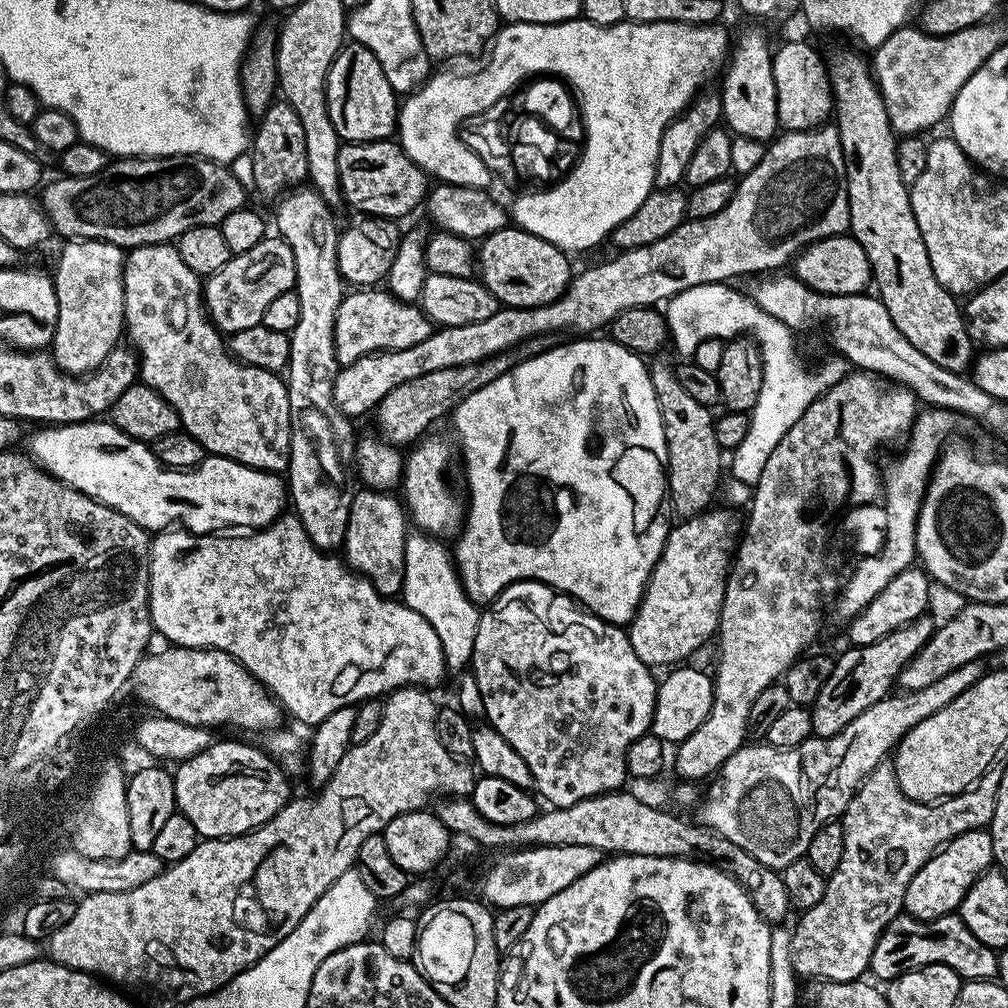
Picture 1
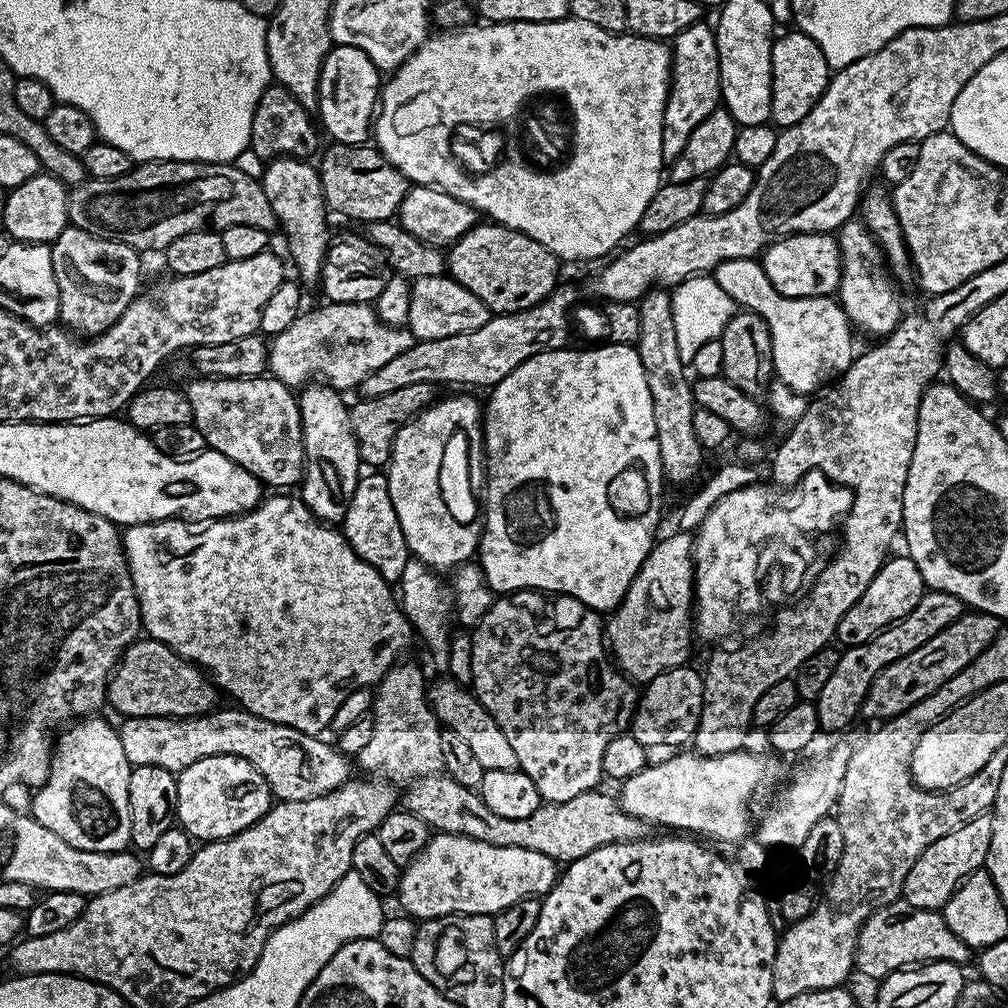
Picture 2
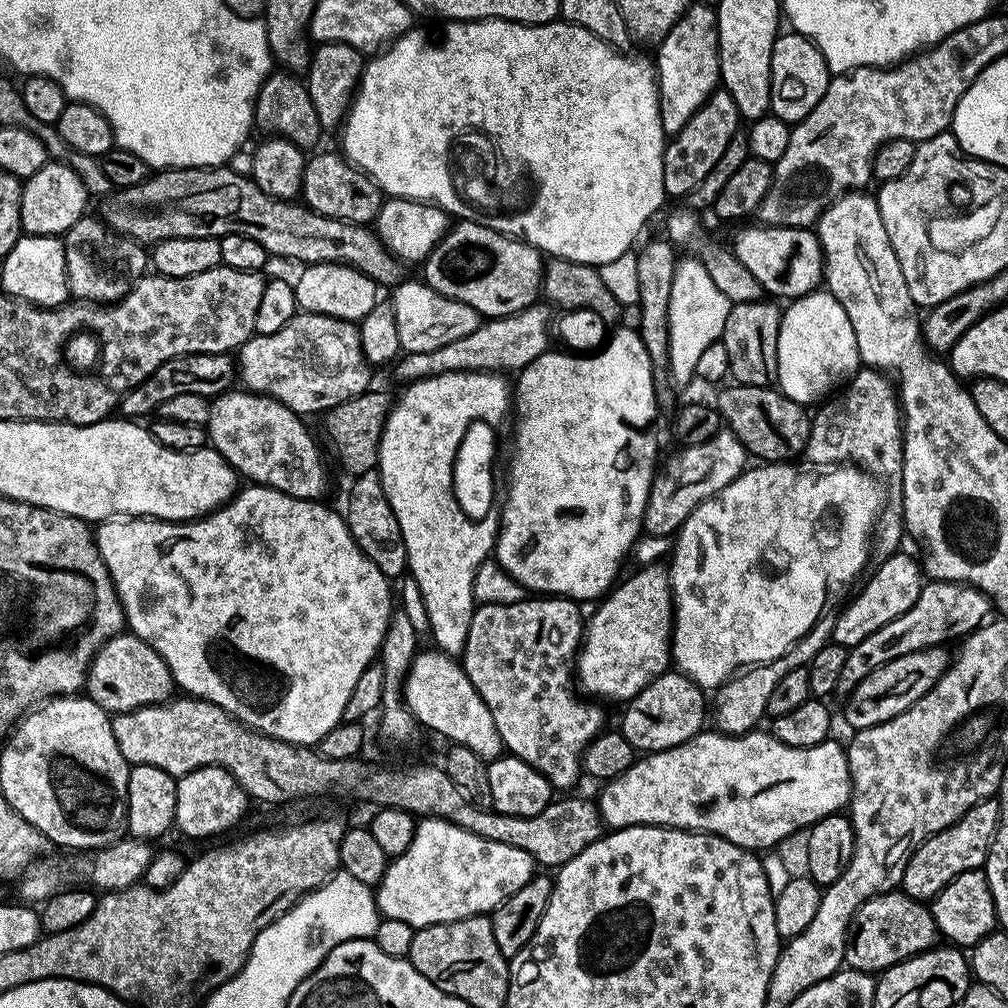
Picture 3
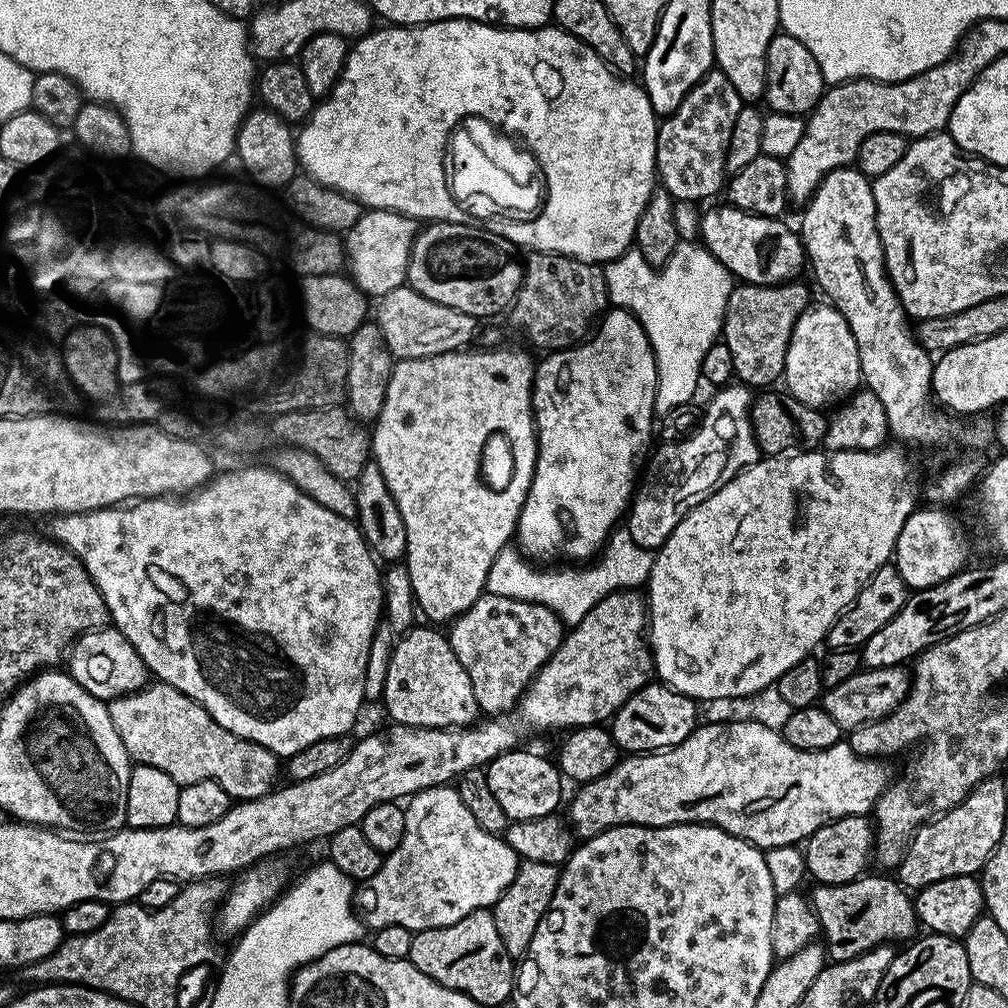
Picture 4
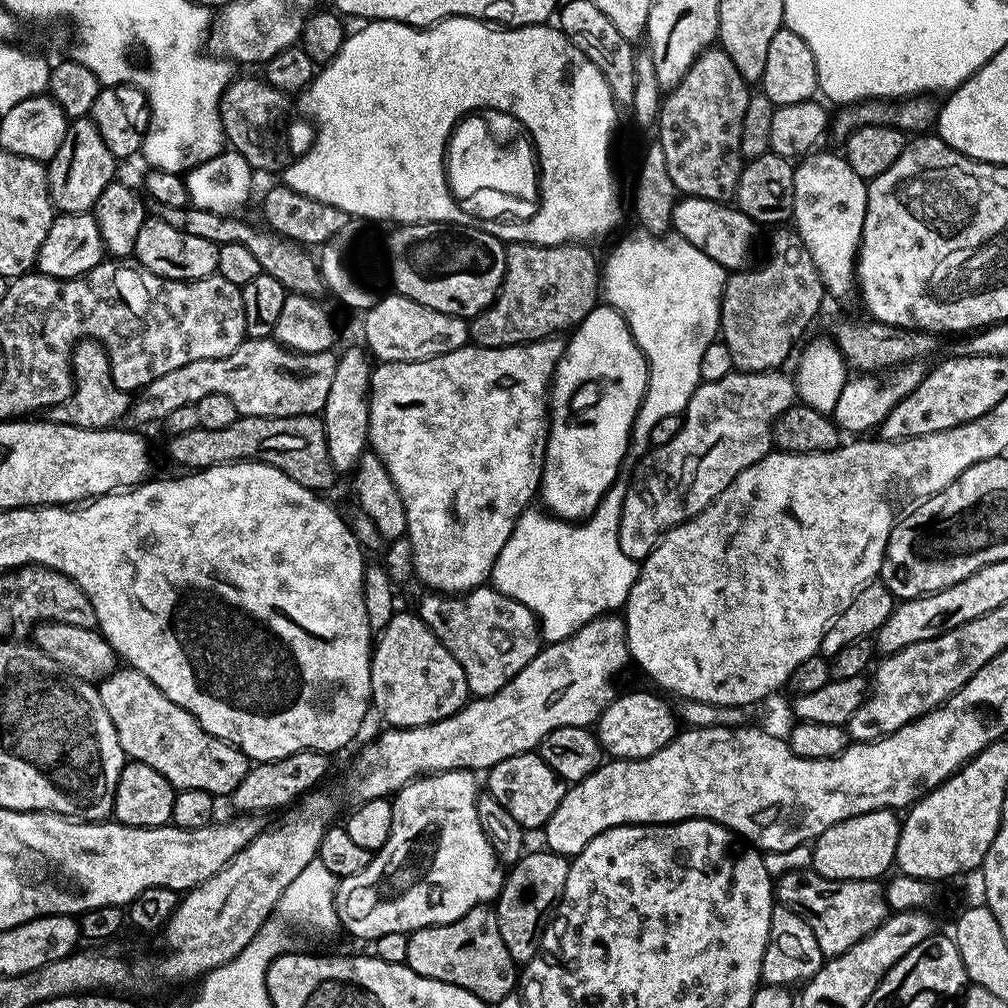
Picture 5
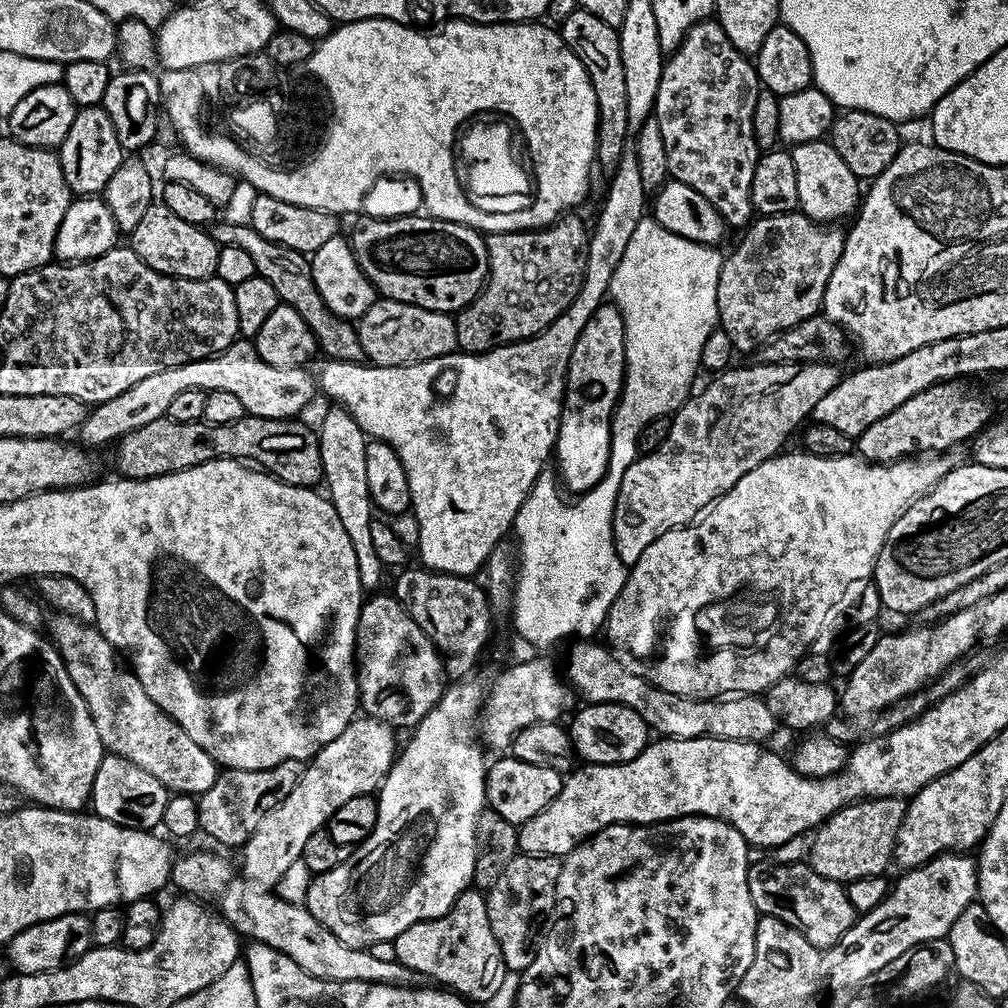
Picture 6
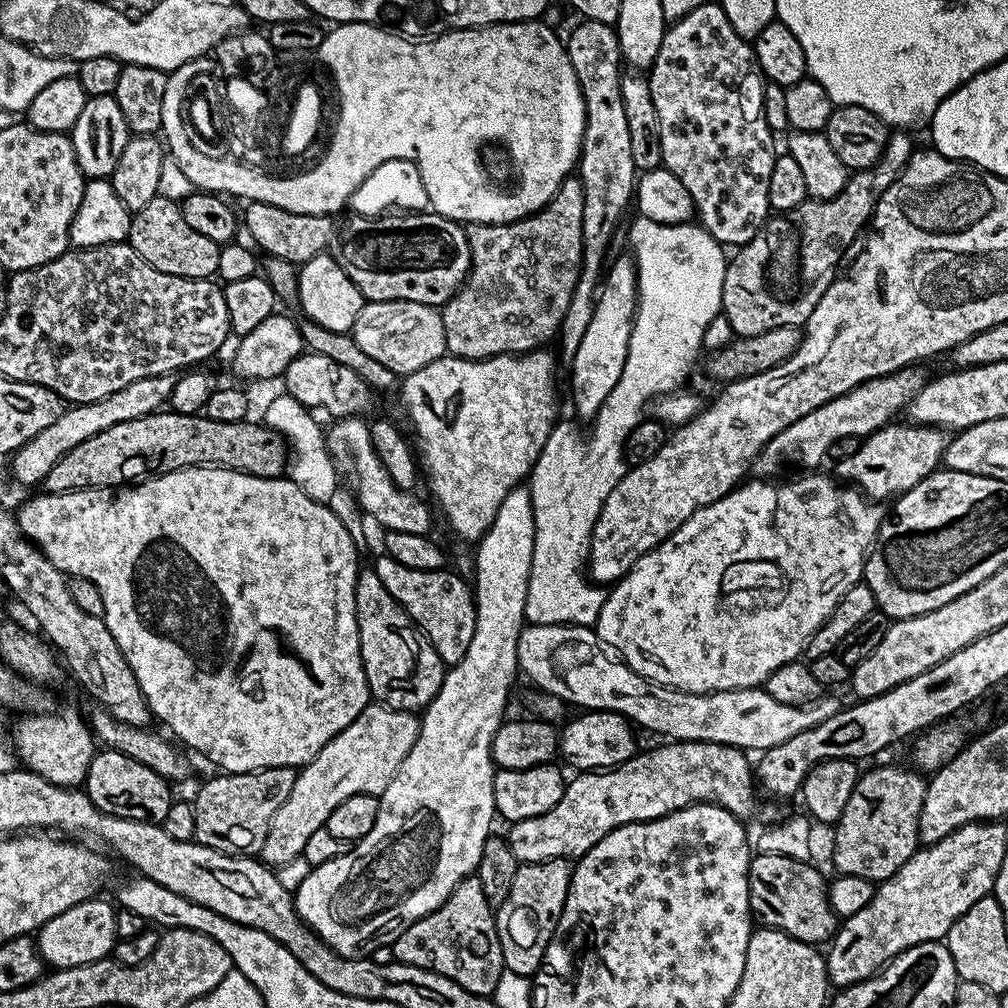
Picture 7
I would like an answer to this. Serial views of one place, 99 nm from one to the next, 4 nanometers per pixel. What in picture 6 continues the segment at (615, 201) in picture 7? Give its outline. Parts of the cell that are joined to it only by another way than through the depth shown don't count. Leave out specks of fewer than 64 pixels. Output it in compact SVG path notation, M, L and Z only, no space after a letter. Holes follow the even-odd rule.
M576 8L564 20L564 25L559 25L559 34L568 44L570 50L588 71L588 77L592 80L594 94L596 95L596 105L598 106L598 122L596 123L596 158L595 163L600 164L606 170L615 168L616 163L622 158L622 150L626 146L628 137L628 115L626 114L626 77L622 75L622 54L620 53L620 33L617 29L612 28L602 18L590 14L585 8Z

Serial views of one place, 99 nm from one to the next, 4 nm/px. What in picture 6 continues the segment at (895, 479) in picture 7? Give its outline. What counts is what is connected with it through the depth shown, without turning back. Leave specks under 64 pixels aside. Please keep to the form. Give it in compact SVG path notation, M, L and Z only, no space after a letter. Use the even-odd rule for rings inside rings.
M945 380L942 384L935 384L914 394L914 398L906 398L902 406L878 418L878 422L866 426L866 430L855 441L855 451L865 460L890 464L893 460L912 458L917 454L939 454L955 449L957 447L955 444L960 444L963 440L971 441L989 423L987 420L992 416L992 408L978 393L971 392L968 388L959 388L960 386L957 381Z

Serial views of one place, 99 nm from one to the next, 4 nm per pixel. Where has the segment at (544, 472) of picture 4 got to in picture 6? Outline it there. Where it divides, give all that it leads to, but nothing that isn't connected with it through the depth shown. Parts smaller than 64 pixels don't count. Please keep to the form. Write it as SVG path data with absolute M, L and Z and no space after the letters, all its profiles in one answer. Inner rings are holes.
M611 302L601 303L600 309L590 318L590 322L586 322L586 326L582 330L582 334L578 338L578 342L574 346L574 350L570 354L570 362L568 363L568 379L564 382L564 409L560 412L560 433L556 439L556 447L554 449L554 460L560 463L558 467L558 476L562 481L563 487L569 493L579 494L588 492L595 484L600 481L606 474L606 466L610 458L610 442L612 441L612 414L617 404L620 402L620 392L624 388L624 373L626 365L624 362L624 323L622 322L622 314L616 309L616 305Z

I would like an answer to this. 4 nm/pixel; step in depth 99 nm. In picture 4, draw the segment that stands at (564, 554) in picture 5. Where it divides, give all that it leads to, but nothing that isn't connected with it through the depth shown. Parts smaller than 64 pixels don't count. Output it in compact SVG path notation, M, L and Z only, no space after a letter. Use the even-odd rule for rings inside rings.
M624 526L613 531L594 562L587 566L537 567L519 547L509 546L502 549L498 558L494 558L494 566L490 566L487 591L493 596L541 604L554 610L556 619L563 620L565 625L575 626L582 622L582 618L586 618L586 614L590 614L590 610L594 610L594 606L598 606L598 602L602 602L602 598L615 592L636 590L647 585L653 559L653 549L638 546L638 542L630 538L628 529Z

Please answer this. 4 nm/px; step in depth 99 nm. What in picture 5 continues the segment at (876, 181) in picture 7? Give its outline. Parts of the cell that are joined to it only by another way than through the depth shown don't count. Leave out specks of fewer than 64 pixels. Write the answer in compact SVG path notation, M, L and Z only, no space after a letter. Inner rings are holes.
M788 226L777 227L773 232L773 256L761 268L733 271L724 282L719 335L730 350L737 372L768 374L771 368L786 363L792 347L805 339L804 331L826 301L820 272L800 236Z

